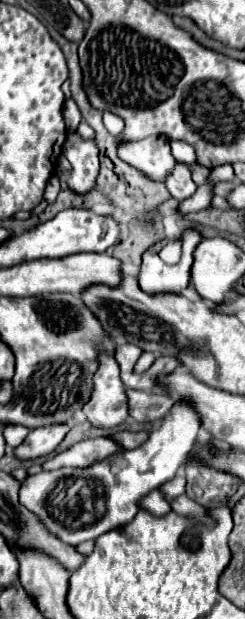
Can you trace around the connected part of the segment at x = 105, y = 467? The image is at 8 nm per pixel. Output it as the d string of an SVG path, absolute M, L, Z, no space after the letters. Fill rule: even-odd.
M178 399L170 415L162 419L160 429L154 429L144 445L132 451L120 451L88 469L58 469L30 475L22 483L20 503L36 513L46 523L50 533L70 545L98 539L100 535L124 527L128 521L132 521L138 513L136 503L152 489L176 477L188 451L194 447L198 431L200 415L192 411L192 403ZM80 485L84 491L80 491Z

